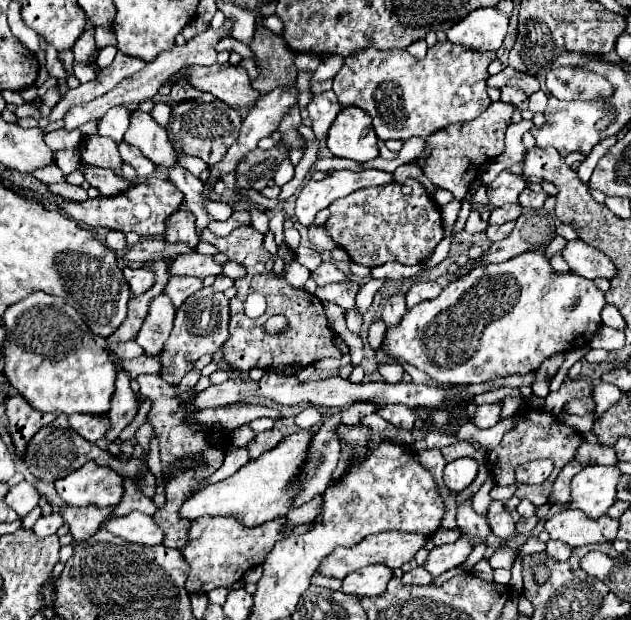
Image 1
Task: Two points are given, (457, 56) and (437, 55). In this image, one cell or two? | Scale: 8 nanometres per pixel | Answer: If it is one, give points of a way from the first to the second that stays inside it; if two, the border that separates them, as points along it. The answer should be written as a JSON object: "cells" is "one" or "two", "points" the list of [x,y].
{"cells":"one","points":[[447,59]]}

